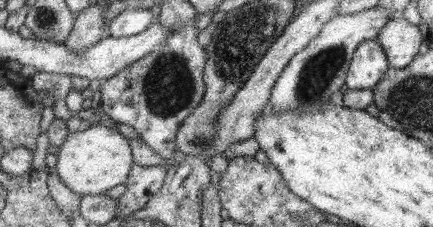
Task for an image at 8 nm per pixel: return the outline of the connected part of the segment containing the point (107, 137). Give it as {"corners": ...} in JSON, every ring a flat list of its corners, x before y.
{"corners":[[101,124,92,125,85,131,70,133,59,146,58,160,53,169,61,181,80,197,91,194,104,194,130,177,129,171,134,167,131,159,131,148,116,127]]}

